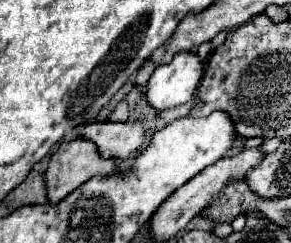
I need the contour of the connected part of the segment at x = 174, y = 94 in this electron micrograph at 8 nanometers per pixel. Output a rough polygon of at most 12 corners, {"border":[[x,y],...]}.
{"border":[[180,50],[150,78],[146,100],[166,110],[192,100],[204,76]]}

